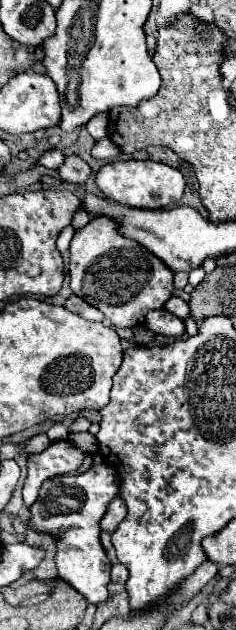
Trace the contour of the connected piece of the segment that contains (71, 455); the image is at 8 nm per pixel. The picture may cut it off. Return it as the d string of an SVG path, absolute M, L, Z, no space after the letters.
M68 439L54 441L42 453L30 455L27 459L27 477L22 489L24 503L30 507L36 501L40 485L46 479L64 473L74 473L84 463L86 455L86 451L80 451L80 447L76 447Z

